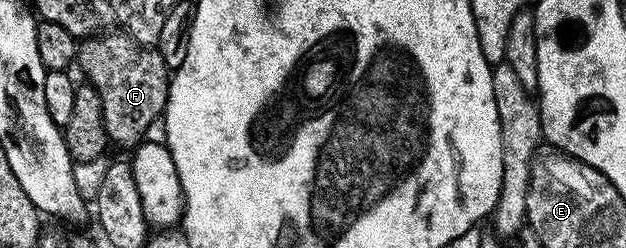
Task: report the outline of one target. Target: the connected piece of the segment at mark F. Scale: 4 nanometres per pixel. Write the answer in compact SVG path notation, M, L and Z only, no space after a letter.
M104 30L87 37L79 45L78 68L84 71L83 79L94 90L98 90L98 98L102 98L102 118L109 141L113 145L128 148L127 150L135 149L148 134L148 127L163 117L164 108L168 105L170 69L166 66L159 48L140 44L123 30Z

